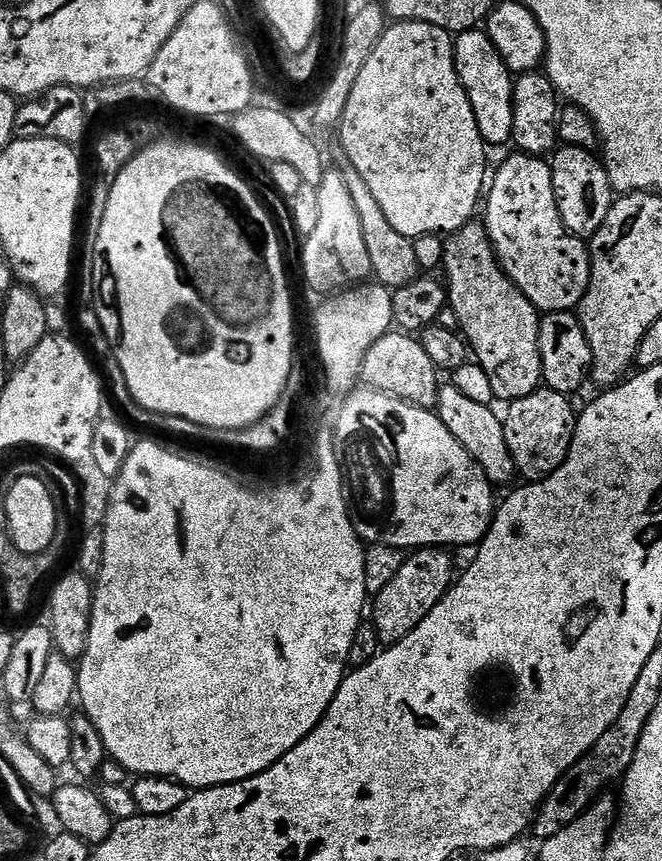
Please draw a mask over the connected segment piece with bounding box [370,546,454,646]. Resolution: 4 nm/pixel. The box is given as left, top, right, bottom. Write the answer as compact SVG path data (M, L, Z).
M440 546L413 551L402 562L398 574L386 582L381 592L375 593L373 600L376 601L370 604L370 622L381 645L402 642L402 638L414 631L418 622L422 622L422 618L426 618L426 614L430 614L448 593L454 583L454 572L452 576L452 560L444 552L447 551Z

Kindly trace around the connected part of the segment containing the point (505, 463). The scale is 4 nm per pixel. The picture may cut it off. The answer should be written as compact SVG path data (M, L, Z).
M450 382L445 383L436 393L434 411L440 420L458 438L458 442L470 454L470 458L483 472L489 484L499 486L499 484L511 485L517 479L518 473L514 466L514 460L510 458L510 452L506 446L504 434L504 422L499 415L492 413L493 409L489 405L480 402L473 402L471 398L466 398L462 390L458 390Z

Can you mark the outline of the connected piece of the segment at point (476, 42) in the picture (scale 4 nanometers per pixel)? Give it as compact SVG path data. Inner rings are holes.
M473 30L459 33L454 40L452 57L456 63L460 84L466 90L466 98L470 98L470 106L478 122L480 137L488 146L504 143L507 145L512 138L514 76L496 53L496 47L490 42L487 31Z

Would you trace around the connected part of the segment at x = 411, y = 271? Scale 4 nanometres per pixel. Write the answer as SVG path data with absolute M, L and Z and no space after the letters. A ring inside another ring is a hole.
M345 163L339 169L340 177L346 182L346 190L350 190L350 198L354 198L354 210L358 210L358 222L361 223L362 239L366 242L366 254L370 254L370 266L375 283L381 288L395 290L407 288L421 275L418 260L414 258L414 246L409 237L398 234L382 214L382 208L378 202L374 202L374 194L370 194L370 188L366 182L362 182L362 176L354 166Z

